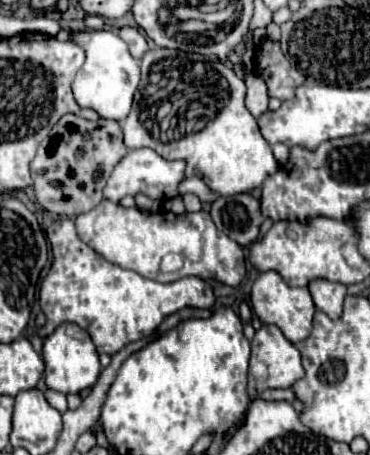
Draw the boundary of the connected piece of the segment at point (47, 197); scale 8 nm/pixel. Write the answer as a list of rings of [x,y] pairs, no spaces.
[[[66,113],[40,143],[36,157],[30,163],[36,201],[50,213],[76,219],[88,213],[102,201],[102,189],[114,169],[114,165],[128,153],[122,141],[122,129],[118,121],[98,119],[88,121],[78,115]]]

